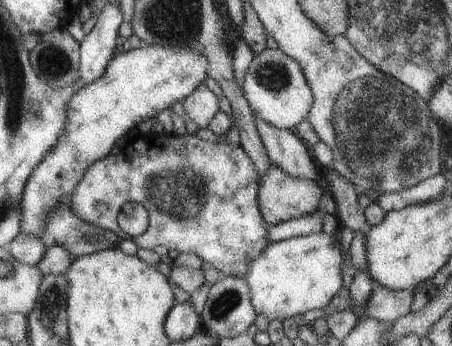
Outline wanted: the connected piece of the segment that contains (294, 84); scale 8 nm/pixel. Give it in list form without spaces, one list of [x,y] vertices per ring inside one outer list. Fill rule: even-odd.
[[[266,48],[260,54],[254,55],[246,72],[242,91],[244,99],[251,105],[251,110],[264,122],[274,124],[277,128],[295,129],[308,118],[314,101],[300,64],[279,49]]]

